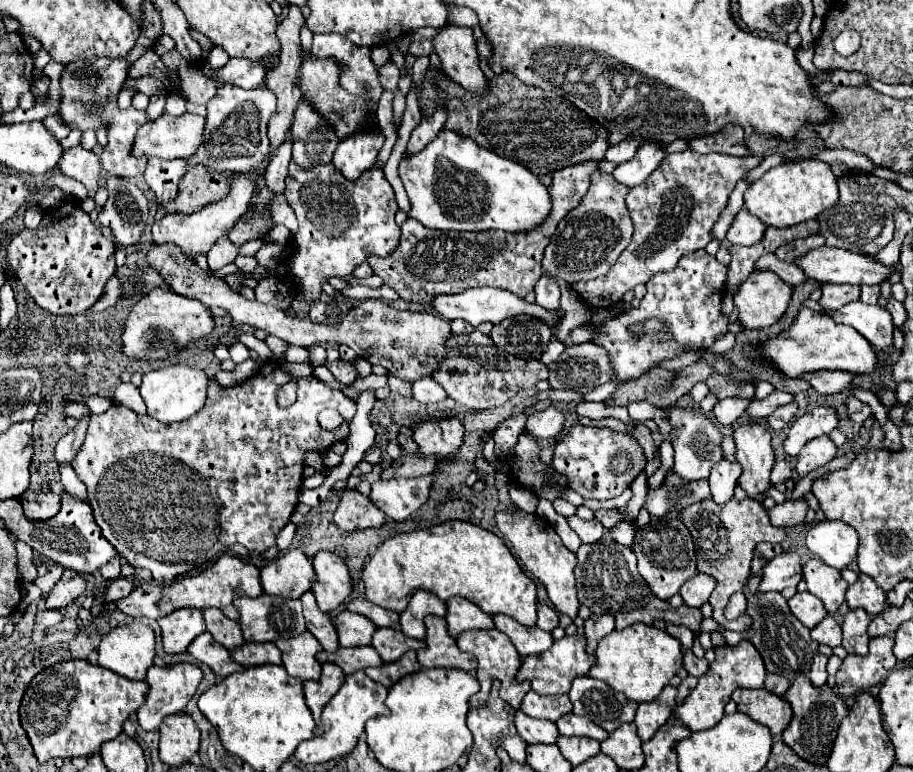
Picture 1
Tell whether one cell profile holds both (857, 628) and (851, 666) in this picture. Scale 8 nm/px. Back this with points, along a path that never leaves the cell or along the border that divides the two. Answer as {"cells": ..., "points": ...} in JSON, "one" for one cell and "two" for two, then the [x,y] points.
{"cells":"two","points":[[848,653],[858,654],[859,656],[866,656],[868,654],[868,643],[870,642],[870,637]]}

